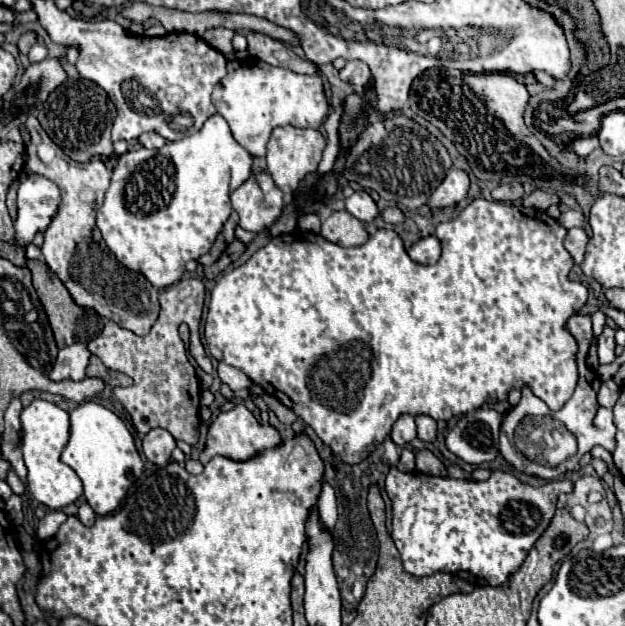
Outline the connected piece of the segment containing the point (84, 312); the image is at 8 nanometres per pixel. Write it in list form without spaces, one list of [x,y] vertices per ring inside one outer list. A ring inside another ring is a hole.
[[[27,261],[27,267],[33,275],[33,287],[45,307],[45,313],[49,317],[49,323],[51,323],[51,329],[53,329],[53,335],[57,339],[57,347],[63,349],[67,345],[71,345],[73,341],[77,343],[89,343],[95,335],[99,335],[99,331],[103,329],[103,319],[91,311],[91,309],[81,309],[73,299],[71,295],[67,293],[65,287],[61,287],[61,281],[53,275],[49,275],[49,267],[43,263],[43,261]]]

